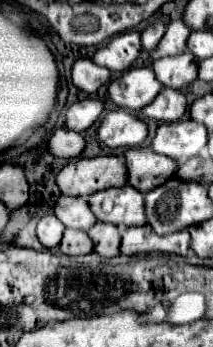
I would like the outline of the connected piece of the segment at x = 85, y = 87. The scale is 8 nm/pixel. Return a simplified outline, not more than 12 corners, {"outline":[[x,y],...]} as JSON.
{"outline":[[79,59],[71,69],[73,85],[97,93],[111,71],[91,59]]}

